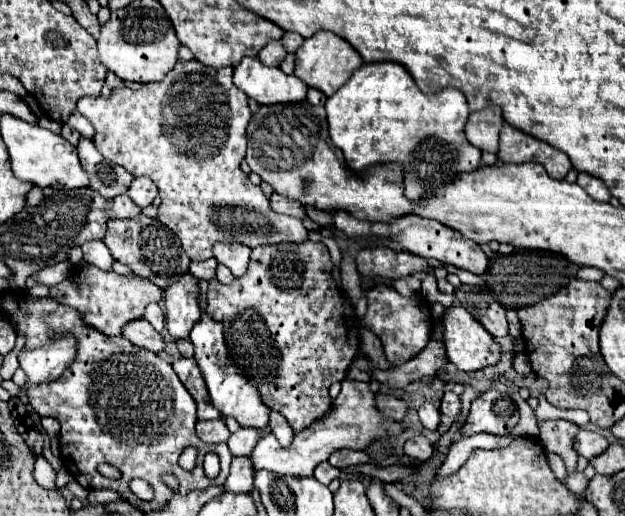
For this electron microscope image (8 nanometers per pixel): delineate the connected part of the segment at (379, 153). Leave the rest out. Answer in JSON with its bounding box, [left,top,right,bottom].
[325,62,481,200]

